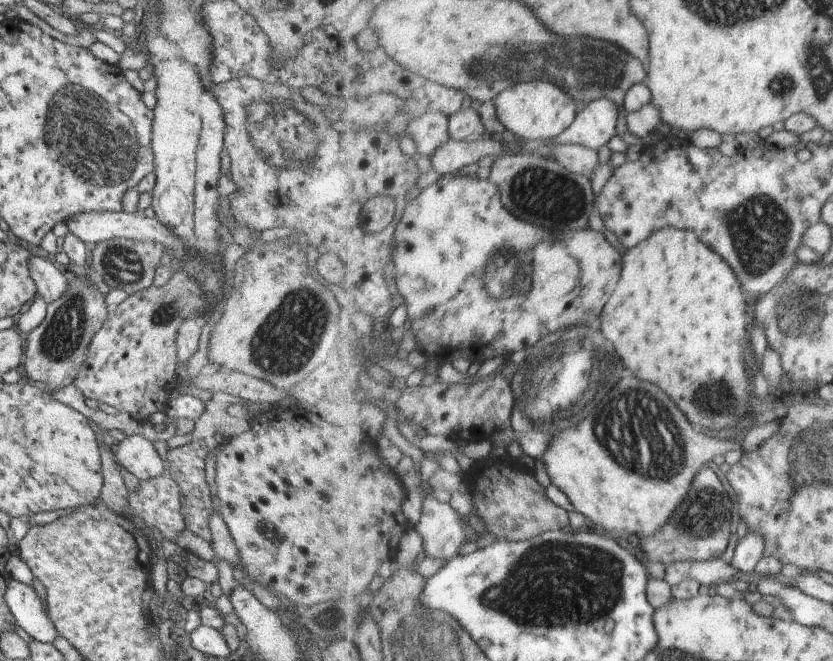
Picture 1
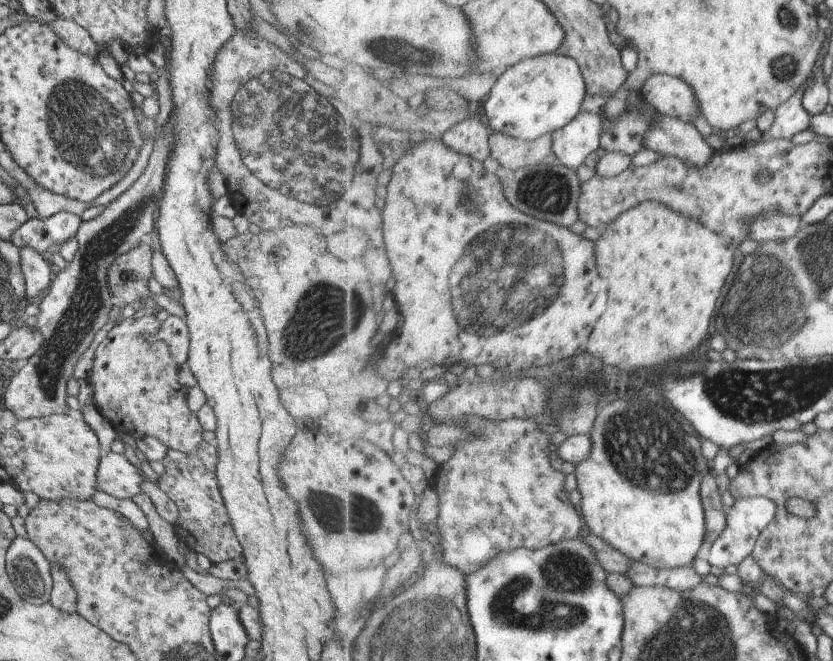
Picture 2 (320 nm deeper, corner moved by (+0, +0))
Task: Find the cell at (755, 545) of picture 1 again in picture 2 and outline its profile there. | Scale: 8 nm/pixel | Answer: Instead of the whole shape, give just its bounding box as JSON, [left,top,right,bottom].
[707,497,778,568]

